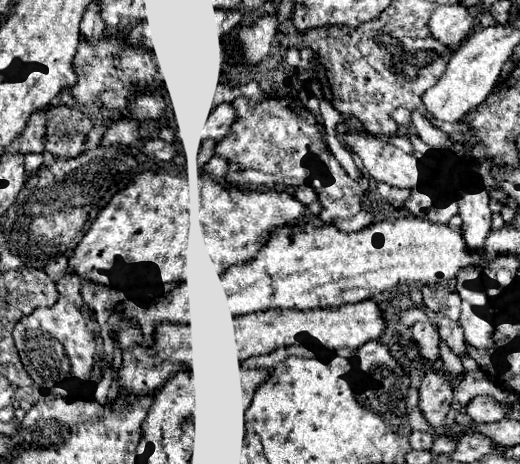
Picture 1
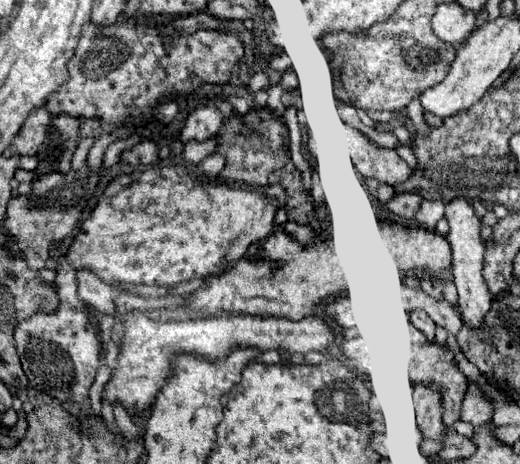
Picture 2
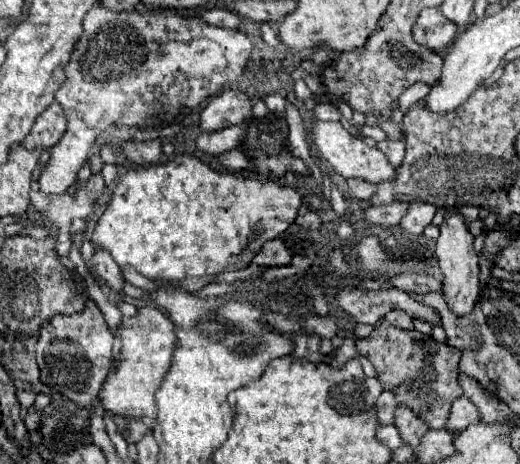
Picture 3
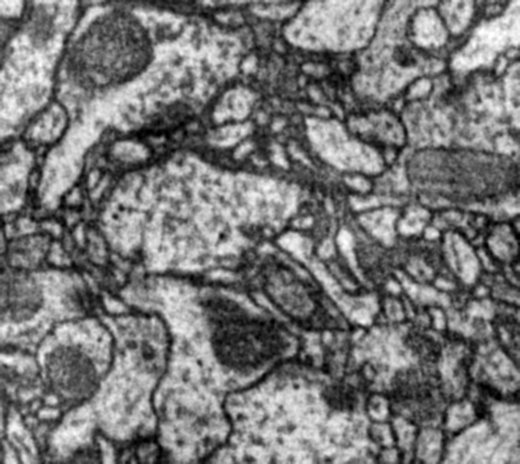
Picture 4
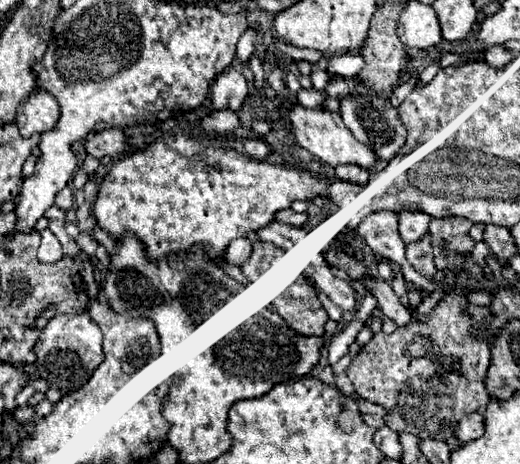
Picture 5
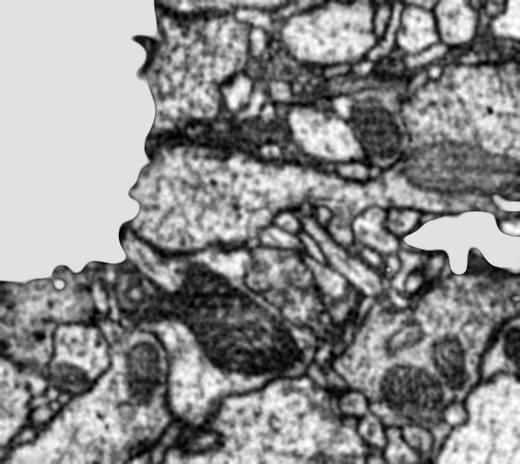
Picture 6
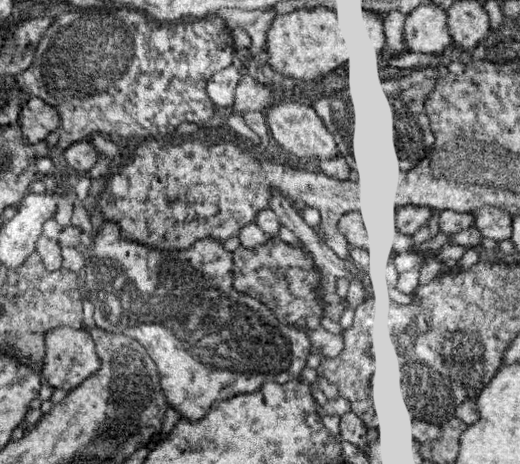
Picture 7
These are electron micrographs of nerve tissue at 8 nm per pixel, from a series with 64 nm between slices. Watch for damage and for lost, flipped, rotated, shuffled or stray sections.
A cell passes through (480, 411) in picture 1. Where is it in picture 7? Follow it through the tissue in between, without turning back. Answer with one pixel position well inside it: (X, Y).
(469, 412)

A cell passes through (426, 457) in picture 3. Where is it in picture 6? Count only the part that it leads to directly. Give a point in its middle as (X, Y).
(419, 439)

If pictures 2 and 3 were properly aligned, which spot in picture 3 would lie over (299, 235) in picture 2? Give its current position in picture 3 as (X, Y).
(321, 228)

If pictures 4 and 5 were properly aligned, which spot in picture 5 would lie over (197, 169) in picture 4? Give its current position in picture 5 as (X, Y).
(187, 158)

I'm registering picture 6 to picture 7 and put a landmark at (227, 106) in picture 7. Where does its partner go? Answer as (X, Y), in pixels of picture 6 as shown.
(240, 104)

